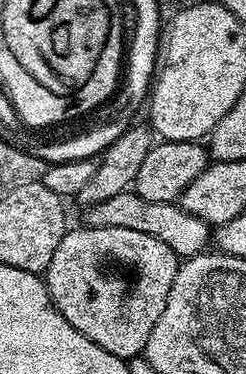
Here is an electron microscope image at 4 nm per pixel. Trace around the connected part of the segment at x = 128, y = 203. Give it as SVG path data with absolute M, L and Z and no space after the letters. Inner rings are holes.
M131 189L120 192L109 200L88 206L84 211L86 226L127 227L131 231L143 231L143 235L155 235L155 239L167 243L167 247L171 247L171 251L175 251L181 259L204 253L211 245L211 227L203 219L191 215L182 209L180 204L172 201L151 203Z

